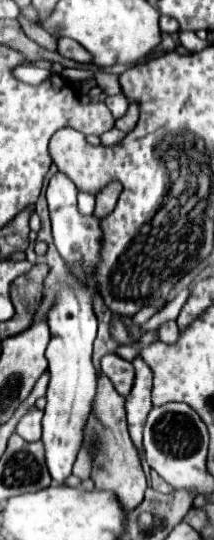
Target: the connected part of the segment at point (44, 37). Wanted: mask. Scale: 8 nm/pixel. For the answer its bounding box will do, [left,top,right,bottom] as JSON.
[17,16,57,52]

